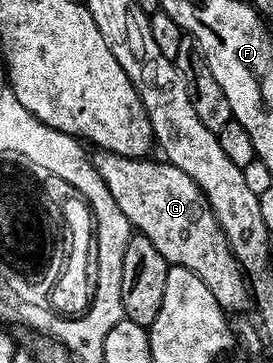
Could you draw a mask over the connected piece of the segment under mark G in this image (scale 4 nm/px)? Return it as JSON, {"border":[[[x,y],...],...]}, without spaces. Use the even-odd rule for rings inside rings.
{"border":[[[103,151],[93,152],[91,158],[122,215],[126,215],[139,236],[150,239],[150,243],[162,251],[169,265],[181,265],[194,271],[198,279],[210,287],[214,299],[218,299],[225,311],[249,308],[250,290],[244,270],[232,253],[218,219],[212,214],[206,195],[186,171],[159,160],[123,157]]]}

